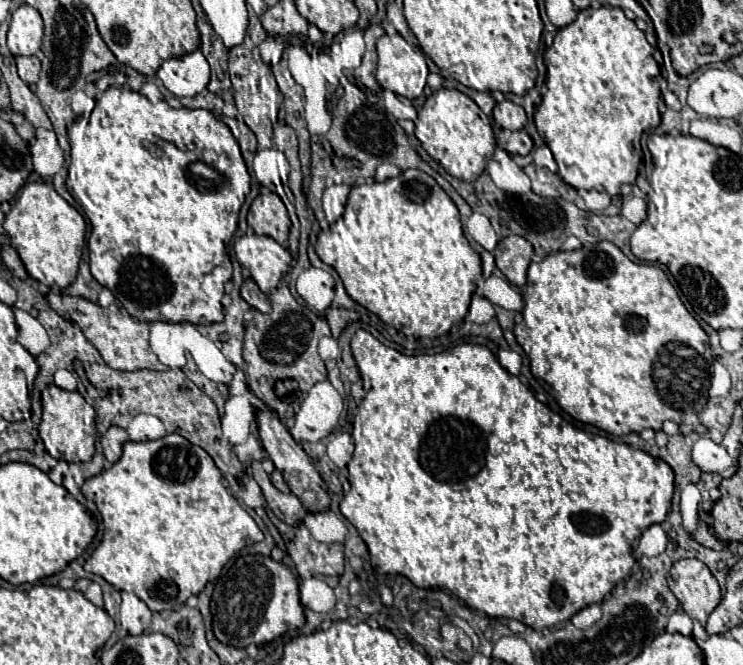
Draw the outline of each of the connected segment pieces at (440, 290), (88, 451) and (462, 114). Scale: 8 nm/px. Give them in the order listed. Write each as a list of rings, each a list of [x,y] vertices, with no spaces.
[[[407,169],[399,177],[383,183],[353,185],[345,213],[329,229],[345,229],[345,223],[357,239],[361,255],[319,259],[339,273],[345,291],[353,301],[375,313],[381,321],[393,323],[397,331],[411,337],[435,339],[465,319],[477,280],[482,277],[481,257],[463,235],[455,203],[433,177],[419,169]]]
[[[49,385],[41,391],[43,401],[43,419],[39,425],[39,437],[45,443],[45,449],[55,459],[65,459],[67,463],[83,463],[89,461],[95,453],[97,431],[95,426],[96,413],[93,407],[77,393],[65,391],[57,385]]]
[[[457,89],[433,91],[425,105],[419,109],[419,119],[415,123],[415,137],[421,141],[423,149],[453,177],[461,181],[477,181],[485,171],[489,159],[495,151],[495,137],[489,117],[477,107],[477,103]]]

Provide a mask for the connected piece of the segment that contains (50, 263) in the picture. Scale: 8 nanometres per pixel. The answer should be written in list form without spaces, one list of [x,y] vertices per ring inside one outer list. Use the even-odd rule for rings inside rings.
[[[51,181],[27,183],[13,201],[11,211],[5,215],[3,227],[33,279],[59,289],[65,289],[75,281],[87,225],[83,215],[53,189]]]

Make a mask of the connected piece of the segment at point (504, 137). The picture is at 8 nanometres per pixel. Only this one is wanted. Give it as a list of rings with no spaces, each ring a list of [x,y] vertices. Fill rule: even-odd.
[[[503,129],[497,137],[497,145],[511,155],[527,155],[533,149],[533,141],[525,131]]]

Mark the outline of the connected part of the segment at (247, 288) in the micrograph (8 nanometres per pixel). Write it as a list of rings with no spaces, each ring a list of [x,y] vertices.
[[[247,279],[247,281],[243,283],[243,287],[241,287],[241,297],[243,297],[251,307],[255,307],[257,311],[261,311],[261,313],[271,313],[271,303],[269,303],[267,295],[255,285],[253,279]]]

